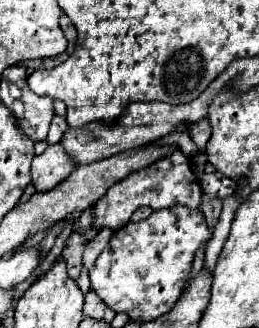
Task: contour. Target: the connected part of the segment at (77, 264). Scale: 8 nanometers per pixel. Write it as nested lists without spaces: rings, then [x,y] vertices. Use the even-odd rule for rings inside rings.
[[[71,232],[71,236],[69,236],[67,242],[65,242],[65,248],[63,248],[63,252],[61,252],[61,258],[65,260],[65,264],[67,264],[67,274],[69,274],[73,280],[79,278],[83,250],[85,250],[85,244],[83,244],[81,234]]]

